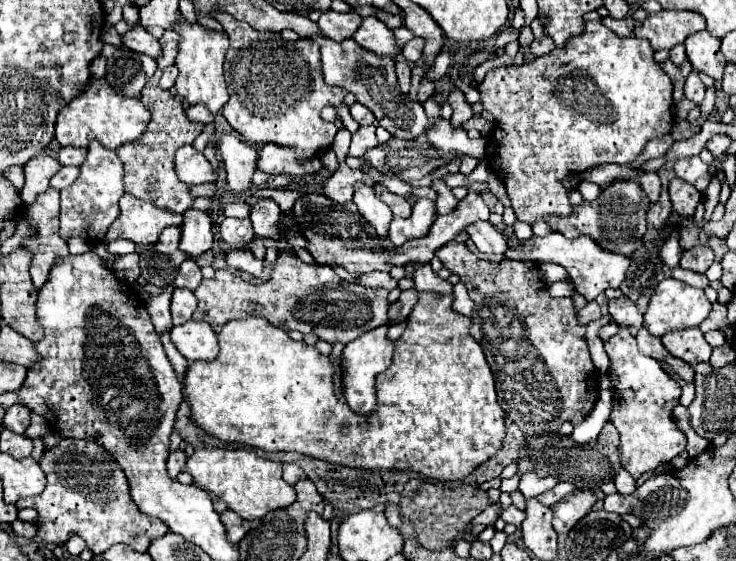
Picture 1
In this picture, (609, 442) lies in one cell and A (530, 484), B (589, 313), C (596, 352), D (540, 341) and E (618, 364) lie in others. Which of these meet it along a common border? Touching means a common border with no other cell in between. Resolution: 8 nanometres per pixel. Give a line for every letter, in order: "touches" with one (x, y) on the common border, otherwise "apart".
A: touches (541, 474)
B: apart
C: apart
D: touches (541, 435)
E: touches (619, 441)

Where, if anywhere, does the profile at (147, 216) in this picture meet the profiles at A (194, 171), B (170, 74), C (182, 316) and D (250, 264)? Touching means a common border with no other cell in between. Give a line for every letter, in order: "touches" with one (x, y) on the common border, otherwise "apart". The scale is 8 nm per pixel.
A: apart
B: apart
C: apart
D: apart

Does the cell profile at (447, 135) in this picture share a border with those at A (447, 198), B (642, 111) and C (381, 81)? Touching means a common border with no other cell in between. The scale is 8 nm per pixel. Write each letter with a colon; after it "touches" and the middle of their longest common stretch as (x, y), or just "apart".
A: apart
B: touches (484, 148)
C: touches (426, 117)

